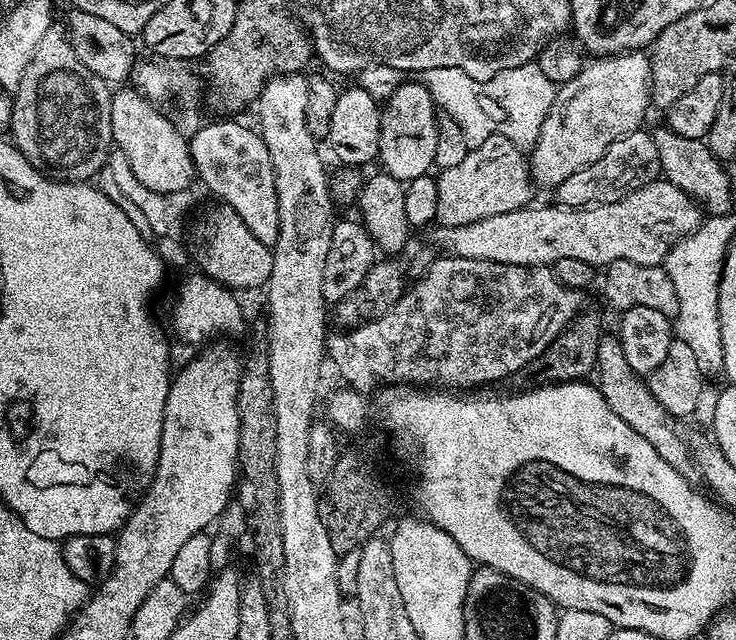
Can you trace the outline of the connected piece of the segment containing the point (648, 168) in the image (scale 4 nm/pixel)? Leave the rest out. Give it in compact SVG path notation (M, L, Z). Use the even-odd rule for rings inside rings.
M648 130L631 132L618 138L598 158L598 162L590 162L578 174L570 174L566 182L562 182L554 189L555 203L570 208L586 208L594 204L609 204L622 199L626 194L646 186L651 180L661 175L658 162L658 149L652 141L652 133Z

